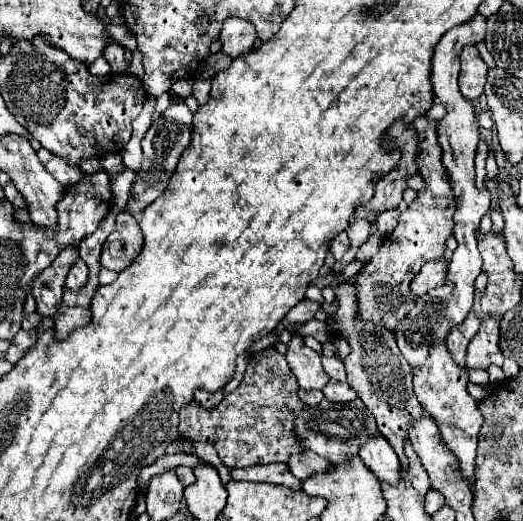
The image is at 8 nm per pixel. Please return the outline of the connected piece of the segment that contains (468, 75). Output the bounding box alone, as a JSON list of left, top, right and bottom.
[459,46,489,100]

